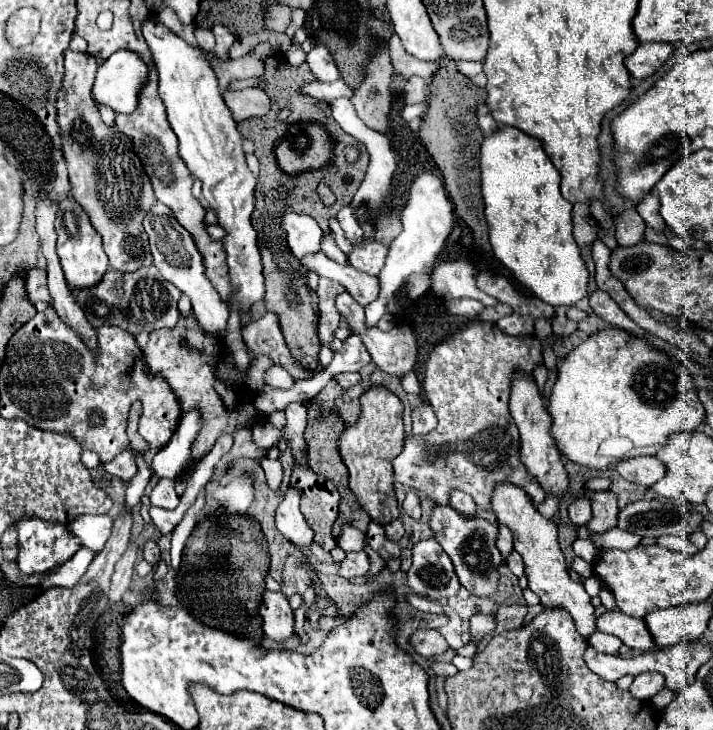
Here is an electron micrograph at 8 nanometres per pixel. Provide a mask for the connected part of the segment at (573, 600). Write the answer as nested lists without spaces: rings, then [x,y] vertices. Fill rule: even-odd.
[[[498,485],[494,489],[492,495],[492,509],[498,517],[500,523],[508,525],[514,533],[514,549],[522,555],[524,559],[524,571],[528,577],[528,589],[534,591],[544,607],[564,607],[574,623],[576,629],[582,637],[590,637],[596,631],[596,615],[594,615],[594,607],[590,603],[590,595],[586,593],[582,583],[574,583],[568,577],[566,571],[566,561],[564,561],[564,553],[558,545],[558,529],[552,521],[548,521],[546,517],[542,517],[538,513],[538,509],[532,505],[530,497],[514,487],[514,485]]]

